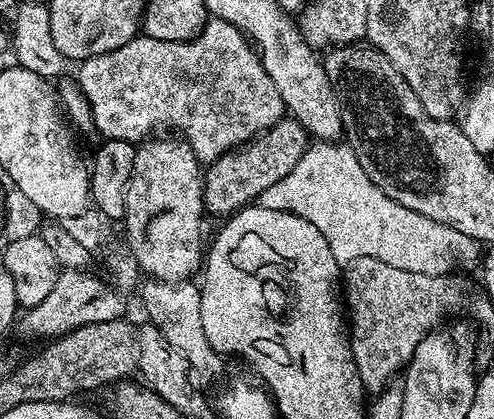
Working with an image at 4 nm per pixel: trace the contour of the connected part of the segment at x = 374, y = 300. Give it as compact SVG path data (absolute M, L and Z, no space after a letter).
M356 258L344 268L344 308L348 313L348 335L352 358L367 393L377 394L391 383L394 375L401 373L409 364L416 346L429 332L443 323L446 311L458 300L458 288L449 275L414 274L412 270L399 270L380 262L380 258Z

